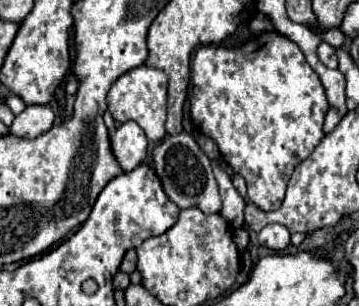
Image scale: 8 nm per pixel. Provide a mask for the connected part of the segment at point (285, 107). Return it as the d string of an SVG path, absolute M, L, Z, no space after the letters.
M265 32L253 40L249 40L245 46L241 48L223 48L223 46L201 46L191 62L191 82L193 82L193 94L191 94L191 118L195 122L195 126L209 138L215 140L215 144L219 146L219 152L223 156L223 160L233 168L233 172L241 174L247 182L247 198L263 212L271 212L281 208L281 202L285 198L285 188L287 188L287 180L291 176L291 168L295 168L295 164L299 164L299 160L305 160L311 154L311 148L315 148L321 140L323 140L323 120L325 114L329 110L329 100L325 94L325 88L319 80L319 74L307 64L303 52L299 50L297 44L293 44L289 38L275 34L275 32Z

